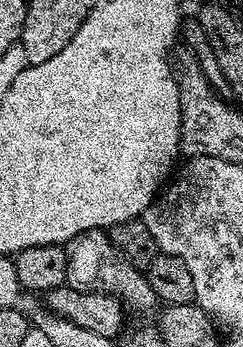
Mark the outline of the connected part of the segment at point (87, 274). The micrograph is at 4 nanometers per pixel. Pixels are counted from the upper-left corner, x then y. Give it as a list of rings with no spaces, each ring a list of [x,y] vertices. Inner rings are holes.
[[[83,231],[66,244],[68,268],[66,269],[67,286],[86,293],[106,293],[120,300],[125,308],[140,311],[143,307],[157,306],[158,300],[154,289],[150,289],[147,274],[141,268],[134,267],[112,243],[111,234],[103,231]]]

